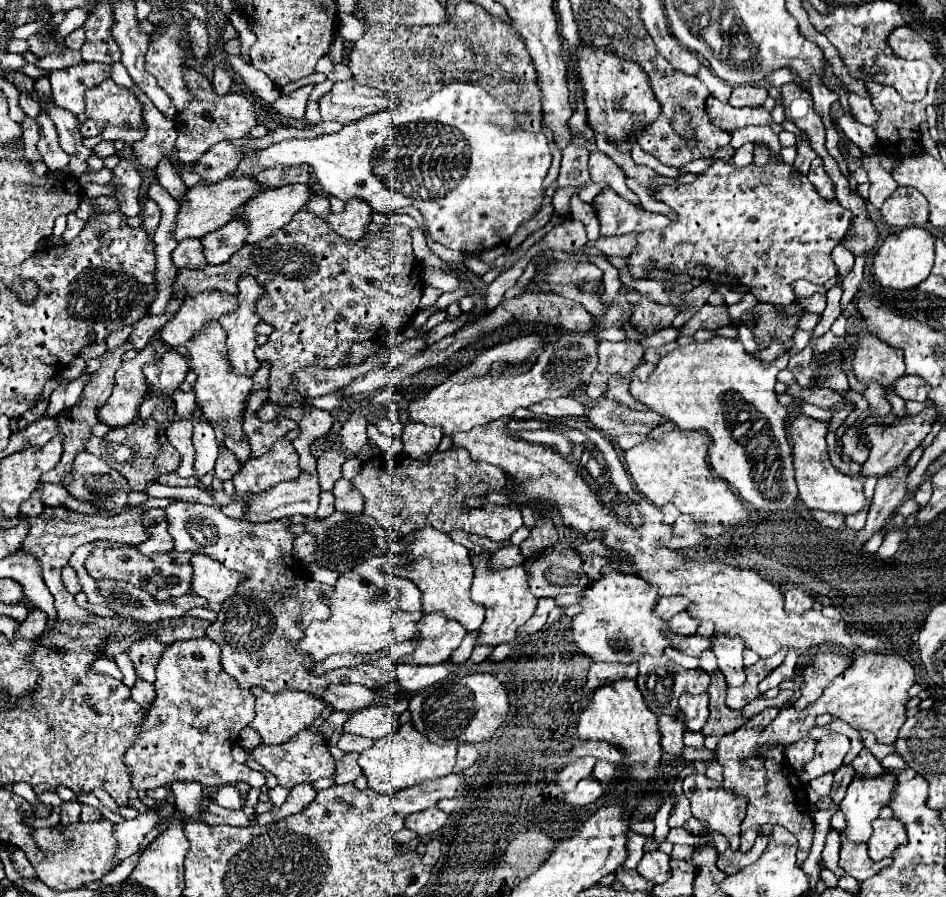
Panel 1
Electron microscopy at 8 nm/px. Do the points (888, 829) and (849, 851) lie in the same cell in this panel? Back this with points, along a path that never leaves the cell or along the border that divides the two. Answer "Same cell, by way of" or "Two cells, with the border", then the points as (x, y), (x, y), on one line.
Two cells, with the border (867, 843), (868, 854), (874, 862), (879, 862), (880, 860), (886, 859), (887, 857), (892, 857)

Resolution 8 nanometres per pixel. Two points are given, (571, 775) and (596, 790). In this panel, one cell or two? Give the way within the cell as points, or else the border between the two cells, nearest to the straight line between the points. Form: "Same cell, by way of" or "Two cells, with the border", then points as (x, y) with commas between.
Two cells, with the border (563, 793), (568, 793), (572, 790), (575, 790), (575, 787), (582, 780), (589, 778), (591, 775)

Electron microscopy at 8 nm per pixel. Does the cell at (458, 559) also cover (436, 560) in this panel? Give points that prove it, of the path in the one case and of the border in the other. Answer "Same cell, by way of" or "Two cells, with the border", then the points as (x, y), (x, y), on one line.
Same cell, by way of (449, 551)

